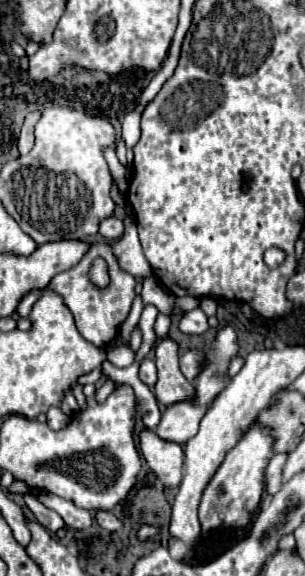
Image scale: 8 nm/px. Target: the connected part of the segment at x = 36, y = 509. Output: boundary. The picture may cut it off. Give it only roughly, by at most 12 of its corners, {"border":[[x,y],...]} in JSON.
{"border":[[32,494],[24,496],[26,508],[44,528],[58,530],[66,524],[54,510]]}

